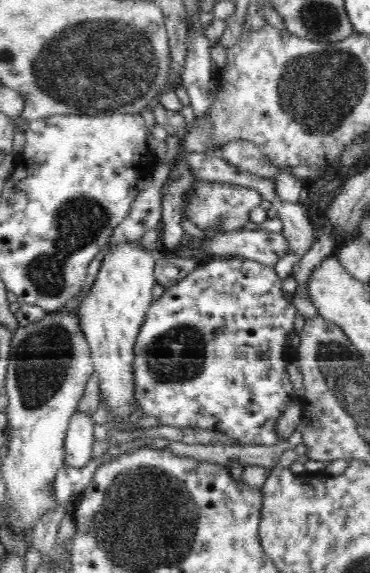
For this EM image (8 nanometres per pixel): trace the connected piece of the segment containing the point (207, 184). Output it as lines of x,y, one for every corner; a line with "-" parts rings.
196,181
194,189
186,197
185,214
201,230
211,227
218,232
244,230
244,225
249,222
251,209
260,206
261,200
261,193
249,187
219,181

